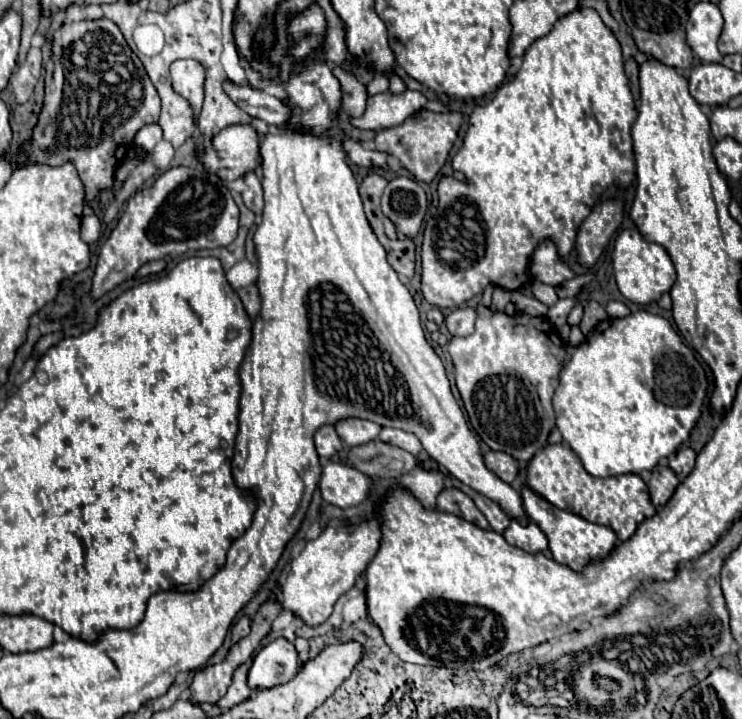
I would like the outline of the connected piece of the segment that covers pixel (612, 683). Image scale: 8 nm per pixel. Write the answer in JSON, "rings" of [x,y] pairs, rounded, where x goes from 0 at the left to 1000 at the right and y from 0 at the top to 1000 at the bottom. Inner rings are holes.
{"rings":[[[799,937],[799,951],[813,957],[815,962],[832,962],[834,960],[834,949],[832,946],[815,943],[815,940],[807,940],[807,937]]]}

